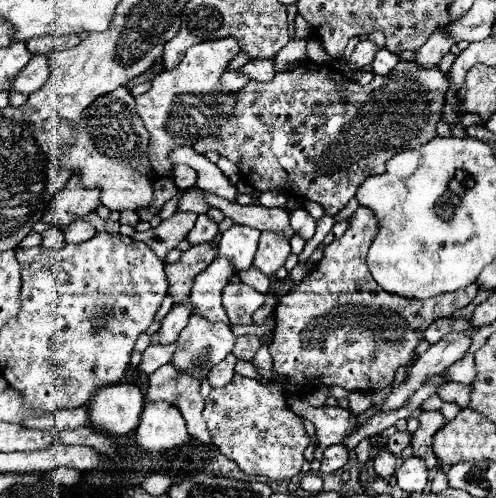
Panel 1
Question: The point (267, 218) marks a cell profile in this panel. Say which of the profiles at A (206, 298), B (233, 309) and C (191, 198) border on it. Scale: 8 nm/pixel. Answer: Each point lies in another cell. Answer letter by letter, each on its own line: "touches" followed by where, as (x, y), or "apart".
A: apart
B: apart
C: touches (203, 199)

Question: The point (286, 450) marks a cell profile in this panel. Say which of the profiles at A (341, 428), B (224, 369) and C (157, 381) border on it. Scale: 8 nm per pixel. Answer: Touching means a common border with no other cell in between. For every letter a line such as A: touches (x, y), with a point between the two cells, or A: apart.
A: touches (291, 408)
B: touches (225, 384)
C: touches (205, 421)

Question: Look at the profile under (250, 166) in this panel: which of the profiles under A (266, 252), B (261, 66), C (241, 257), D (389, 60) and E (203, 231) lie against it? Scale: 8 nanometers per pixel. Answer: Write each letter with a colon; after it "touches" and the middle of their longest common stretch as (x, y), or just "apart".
A: apart
B: touches (263, 81)
C: apart
D: touches (389, 73)
E: apart

